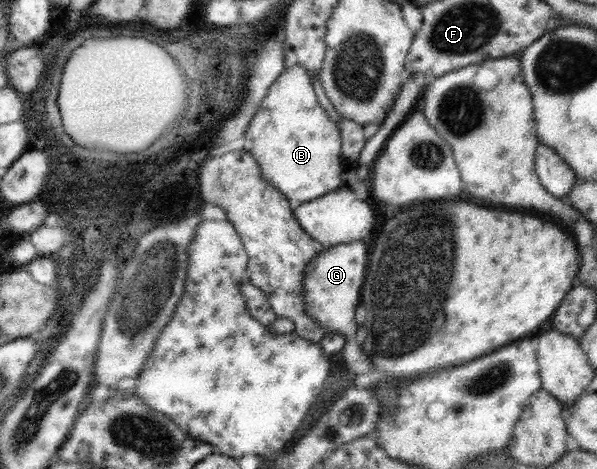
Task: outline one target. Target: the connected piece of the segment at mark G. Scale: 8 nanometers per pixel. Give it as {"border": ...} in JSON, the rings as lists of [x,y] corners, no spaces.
{"border":[[[353,240],[352,242],[344,242],[325,247],[320,253],[316,254],[312,262],[308,263],[304,273],[304,297],[305,311],[308,316],[311,316],[316,322],[319,322],[323,327],[326,327],[328,332],[337,330],[344,336],[345,345],[343,346],[342,358],[346,362],[346,366],[356,372],[354,376],[362,374],[370,374],[375,370],[371,356],[361,347],[362,341],[358,341],[359,325],[355,321],[355,312],[357,311],[360,302],[360,294],[362,292],[362,280],[364,280],[364,270],[366,270],[366,260],[368,260],[368,250],[362,240]]]}

